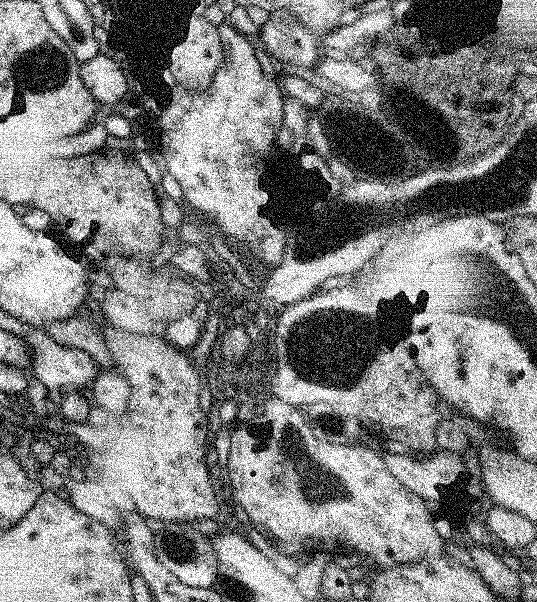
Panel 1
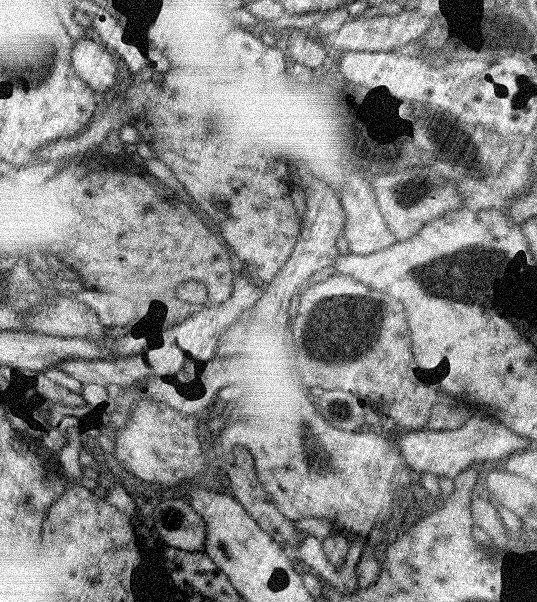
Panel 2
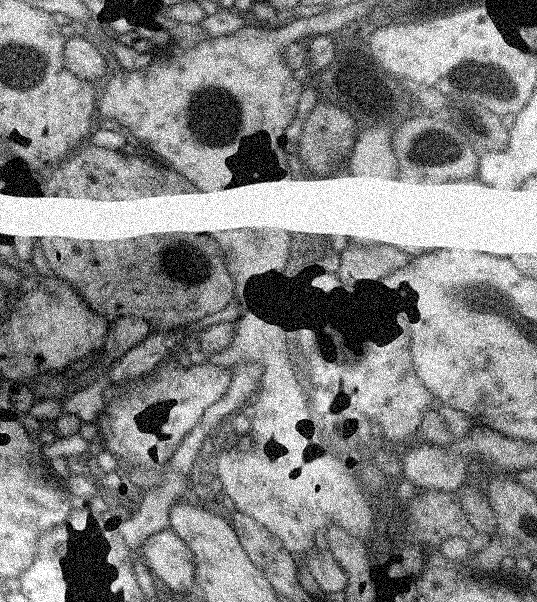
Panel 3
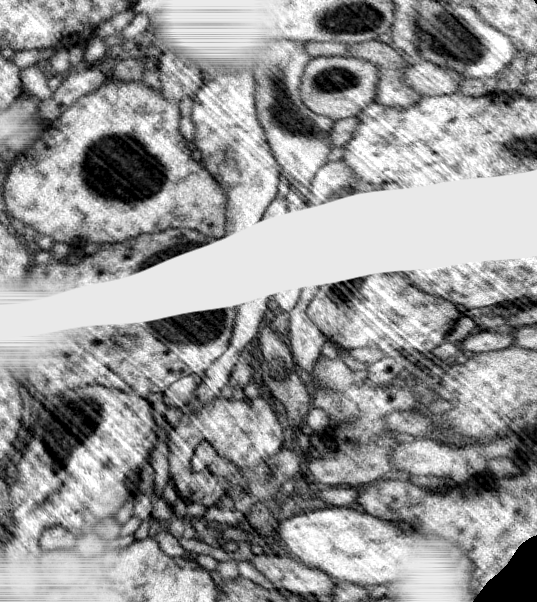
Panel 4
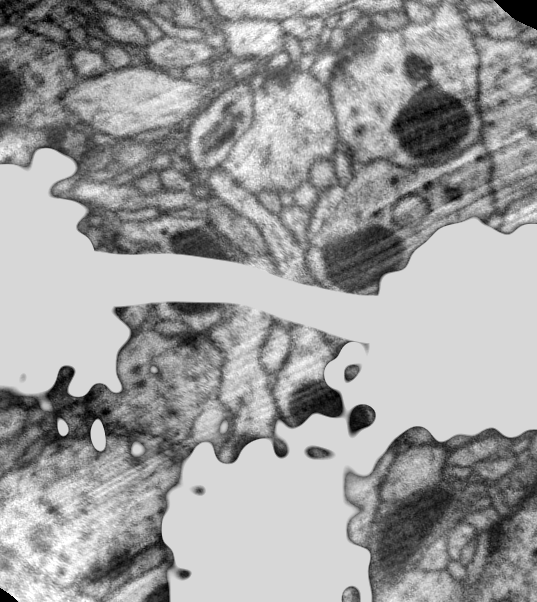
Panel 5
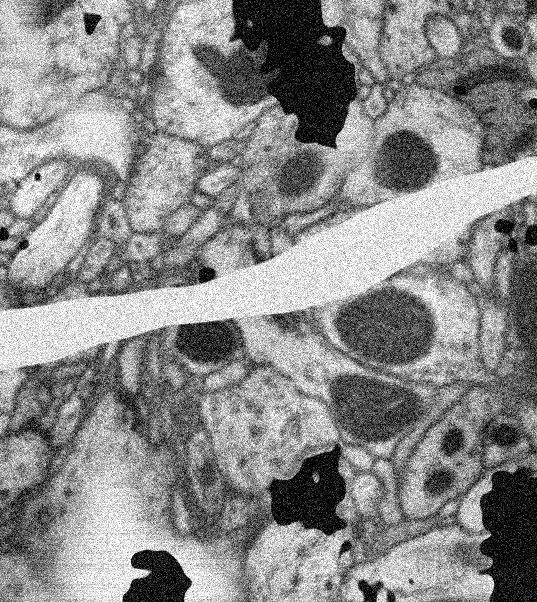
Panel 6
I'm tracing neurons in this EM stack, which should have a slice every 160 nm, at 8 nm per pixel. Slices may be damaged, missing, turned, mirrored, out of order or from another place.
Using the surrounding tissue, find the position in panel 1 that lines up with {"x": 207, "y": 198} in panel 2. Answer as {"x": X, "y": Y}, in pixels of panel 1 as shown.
{"x": 193, "y": 196}

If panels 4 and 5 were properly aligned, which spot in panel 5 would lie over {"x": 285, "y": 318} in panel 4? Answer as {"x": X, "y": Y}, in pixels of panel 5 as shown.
{"x": 259, "y": 334}

